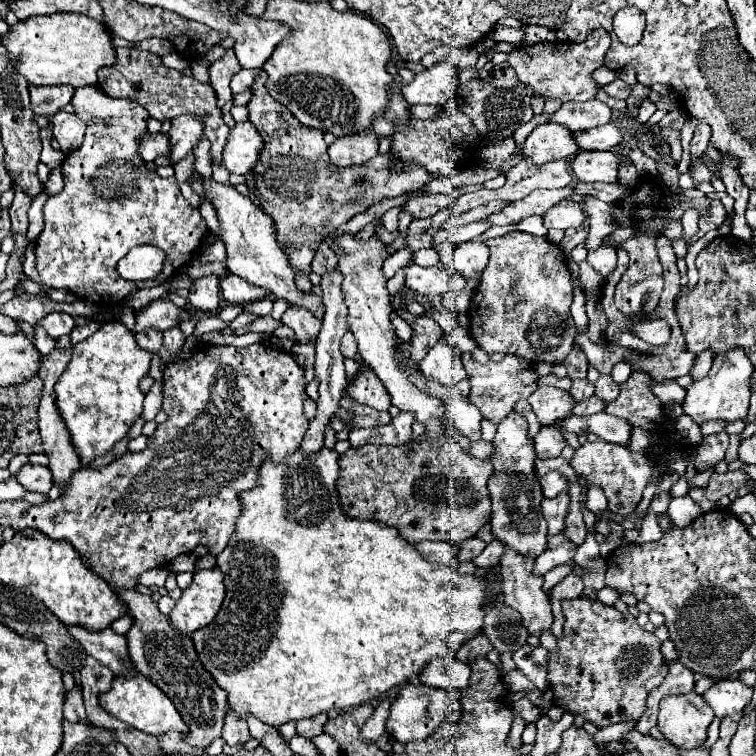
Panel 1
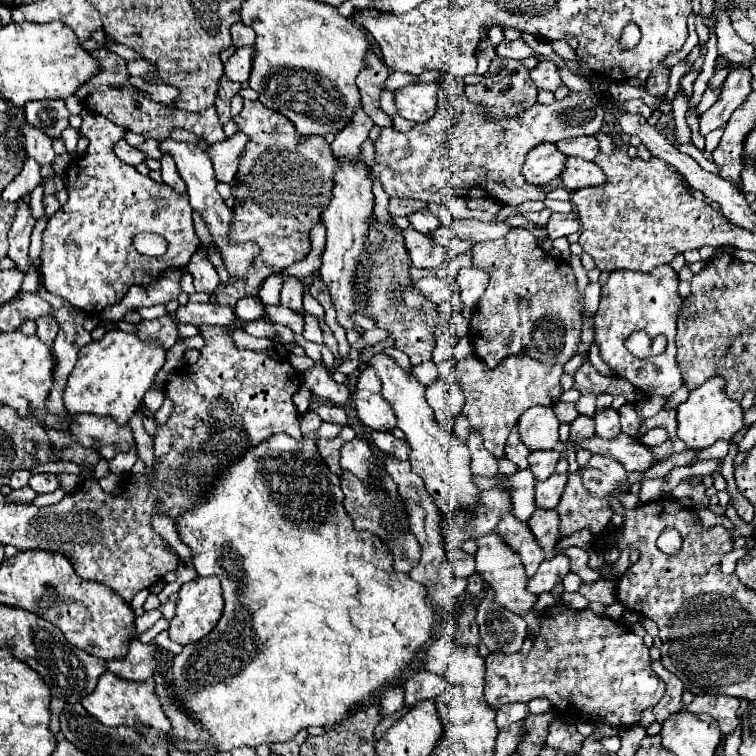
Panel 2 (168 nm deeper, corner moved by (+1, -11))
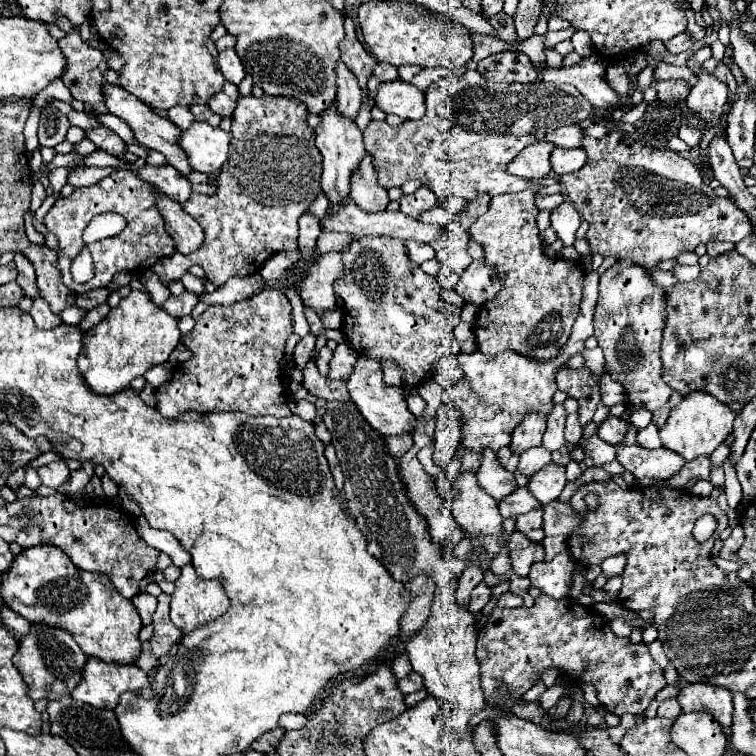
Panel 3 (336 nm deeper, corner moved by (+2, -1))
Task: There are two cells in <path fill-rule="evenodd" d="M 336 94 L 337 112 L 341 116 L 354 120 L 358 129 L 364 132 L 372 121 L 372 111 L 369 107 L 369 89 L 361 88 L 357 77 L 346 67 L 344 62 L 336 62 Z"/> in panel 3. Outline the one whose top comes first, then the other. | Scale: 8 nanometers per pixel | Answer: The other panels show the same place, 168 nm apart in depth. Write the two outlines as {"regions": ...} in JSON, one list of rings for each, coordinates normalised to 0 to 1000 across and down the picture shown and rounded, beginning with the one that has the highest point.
{"regions":[[[[452,79],[444,82],[443,95],[446,148],[451,153],[462,155],[462,159],[468,159],[480,135],[480,116]]],[[[484,115],[480,116],[479,126],[480,135],[476,144],[474,146],[471,157],[468,157],[468,160],[471,165],[474,165],[474,171],[481,175],[481,171],[487,168],[487,163],[492,160],[492,143],[488,142],[488,118],[485,118]]]]}

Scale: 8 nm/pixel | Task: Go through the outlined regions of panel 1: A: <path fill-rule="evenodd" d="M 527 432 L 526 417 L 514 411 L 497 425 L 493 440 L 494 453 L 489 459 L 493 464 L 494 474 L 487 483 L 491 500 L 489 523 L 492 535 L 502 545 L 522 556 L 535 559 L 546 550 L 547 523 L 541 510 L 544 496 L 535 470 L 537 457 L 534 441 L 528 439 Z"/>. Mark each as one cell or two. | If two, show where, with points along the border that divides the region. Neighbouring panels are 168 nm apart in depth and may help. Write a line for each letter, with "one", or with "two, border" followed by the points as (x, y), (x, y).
A: one

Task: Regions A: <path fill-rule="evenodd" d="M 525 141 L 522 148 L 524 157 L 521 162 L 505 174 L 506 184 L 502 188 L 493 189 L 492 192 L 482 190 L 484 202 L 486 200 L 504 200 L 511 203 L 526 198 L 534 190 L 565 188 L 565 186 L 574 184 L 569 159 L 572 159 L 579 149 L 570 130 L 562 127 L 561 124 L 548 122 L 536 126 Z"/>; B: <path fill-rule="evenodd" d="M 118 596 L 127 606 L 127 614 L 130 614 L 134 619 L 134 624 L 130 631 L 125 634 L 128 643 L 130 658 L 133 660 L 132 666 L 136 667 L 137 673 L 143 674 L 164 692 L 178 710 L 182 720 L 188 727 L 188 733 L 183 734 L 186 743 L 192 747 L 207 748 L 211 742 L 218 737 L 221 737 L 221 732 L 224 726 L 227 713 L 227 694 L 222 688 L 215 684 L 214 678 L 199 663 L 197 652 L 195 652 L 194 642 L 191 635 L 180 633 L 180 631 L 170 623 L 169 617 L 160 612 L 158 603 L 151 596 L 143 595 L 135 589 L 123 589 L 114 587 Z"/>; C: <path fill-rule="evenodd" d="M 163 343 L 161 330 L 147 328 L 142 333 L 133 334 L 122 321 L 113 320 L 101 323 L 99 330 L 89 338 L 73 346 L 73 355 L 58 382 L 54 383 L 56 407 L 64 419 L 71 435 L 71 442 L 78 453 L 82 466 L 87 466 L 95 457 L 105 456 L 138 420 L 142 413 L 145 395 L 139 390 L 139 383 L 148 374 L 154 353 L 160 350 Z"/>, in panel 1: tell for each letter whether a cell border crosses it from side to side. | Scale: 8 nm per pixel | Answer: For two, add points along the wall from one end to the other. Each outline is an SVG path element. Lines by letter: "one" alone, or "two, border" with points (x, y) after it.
A: two, border (524, 157), (531, 159), (539, 165), (553, 159), (564, 158), (568, 161)
B: one
C: two, border (135, 335), (135, 341), (141, 347), (153, 353)

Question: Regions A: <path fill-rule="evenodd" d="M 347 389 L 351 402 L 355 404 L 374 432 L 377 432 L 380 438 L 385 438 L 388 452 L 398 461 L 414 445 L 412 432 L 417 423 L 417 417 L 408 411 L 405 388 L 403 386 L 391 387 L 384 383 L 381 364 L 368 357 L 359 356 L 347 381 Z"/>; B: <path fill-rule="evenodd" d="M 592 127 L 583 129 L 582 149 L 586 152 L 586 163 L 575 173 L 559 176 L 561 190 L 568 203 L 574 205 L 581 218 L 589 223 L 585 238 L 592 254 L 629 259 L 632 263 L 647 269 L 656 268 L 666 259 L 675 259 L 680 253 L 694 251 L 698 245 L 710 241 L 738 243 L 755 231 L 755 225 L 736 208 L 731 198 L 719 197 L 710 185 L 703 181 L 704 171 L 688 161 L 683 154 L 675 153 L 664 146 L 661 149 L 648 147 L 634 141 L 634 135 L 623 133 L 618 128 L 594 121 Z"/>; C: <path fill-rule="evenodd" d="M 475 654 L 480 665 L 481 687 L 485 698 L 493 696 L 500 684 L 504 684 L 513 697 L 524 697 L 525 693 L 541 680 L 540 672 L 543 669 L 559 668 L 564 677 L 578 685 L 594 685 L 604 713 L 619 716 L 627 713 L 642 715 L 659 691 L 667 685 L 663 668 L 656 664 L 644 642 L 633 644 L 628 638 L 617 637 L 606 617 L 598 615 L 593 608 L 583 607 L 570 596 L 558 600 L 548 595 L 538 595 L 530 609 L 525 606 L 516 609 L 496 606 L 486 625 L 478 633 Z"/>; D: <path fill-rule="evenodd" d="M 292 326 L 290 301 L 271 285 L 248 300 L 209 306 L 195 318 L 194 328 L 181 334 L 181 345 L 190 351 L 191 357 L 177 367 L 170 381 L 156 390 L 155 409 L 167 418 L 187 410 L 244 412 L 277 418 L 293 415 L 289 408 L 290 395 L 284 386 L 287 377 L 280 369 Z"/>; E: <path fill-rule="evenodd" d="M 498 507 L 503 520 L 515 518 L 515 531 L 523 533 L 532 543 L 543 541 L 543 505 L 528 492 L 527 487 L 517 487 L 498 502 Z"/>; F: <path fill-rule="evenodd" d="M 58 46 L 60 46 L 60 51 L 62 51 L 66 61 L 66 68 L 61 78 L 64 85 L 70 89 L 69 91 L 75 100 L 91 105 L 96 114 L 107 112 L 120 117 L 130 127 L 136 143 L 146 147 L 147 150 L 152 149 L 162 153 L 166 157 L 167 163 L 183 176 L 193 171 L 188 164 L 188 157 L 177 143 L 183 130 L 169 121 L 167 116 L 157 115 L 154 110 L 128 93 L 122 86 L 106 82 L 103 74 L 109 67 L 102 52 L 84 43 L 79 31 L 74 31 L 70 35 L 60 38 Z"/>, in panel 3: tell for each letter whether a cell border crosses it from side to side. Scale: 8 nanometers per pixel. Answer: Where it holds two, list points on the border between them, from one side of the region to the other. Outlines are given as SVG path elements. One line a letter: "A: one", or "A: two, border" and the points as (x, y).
A: two, border (411, 434), (387, 435), (384, 437)
B: one
C: one
D: one
E: two, border (542, 509), (532, 509), (519, 514), (515, 518)
F: two, border (106, 83), (101, 89), (102, 102), (107, 111)

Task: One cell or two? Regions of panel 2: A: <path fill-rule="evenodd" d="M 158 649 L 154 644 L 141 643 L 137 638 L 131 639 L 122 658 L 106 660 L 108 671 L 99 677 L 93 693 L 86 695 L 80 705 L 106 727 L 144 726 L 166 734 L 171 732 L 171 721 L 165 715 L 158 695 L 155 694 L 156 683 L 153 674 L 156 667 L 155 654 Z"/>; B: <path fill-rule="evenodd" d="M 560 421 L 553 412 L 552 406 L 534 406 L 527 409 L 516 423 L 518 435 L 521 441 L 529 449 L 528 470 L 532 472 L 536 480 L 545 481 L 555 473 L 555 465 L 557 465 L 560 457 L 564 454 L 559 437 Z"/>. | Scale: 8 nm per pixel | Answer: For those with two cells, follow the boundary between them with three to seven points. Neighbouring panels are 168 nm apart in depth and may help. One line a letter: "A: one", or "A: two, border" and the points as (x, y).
A: two, border (108, 670), (126, 680), (139, 681), (145, 680), (150, 676), (152, 677)
B: two, border (560, 450), (550, 448), (532, 450), (530, 452)

